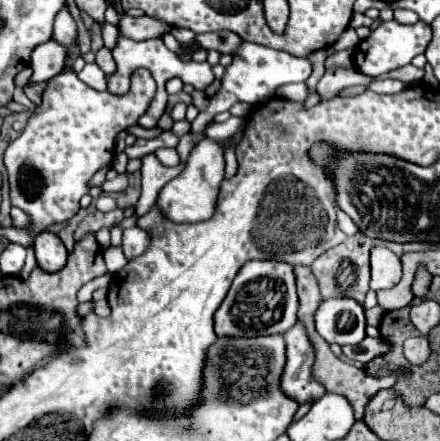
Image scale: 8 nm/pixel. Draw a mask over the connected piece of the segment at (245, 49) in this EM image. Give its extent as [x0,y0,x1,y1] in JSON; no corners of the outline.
[192,43,312,135]

